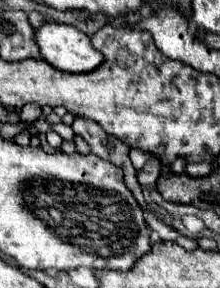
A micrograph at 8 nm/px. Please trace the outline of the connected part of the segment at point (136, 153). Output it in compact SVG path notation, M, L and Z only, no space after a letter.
M131 149L129 153L129 157L134 168L137 171L141 170L141 168L145 166L148 159L154 159L154 155L150 155L150 153L142 152L139 149Z

